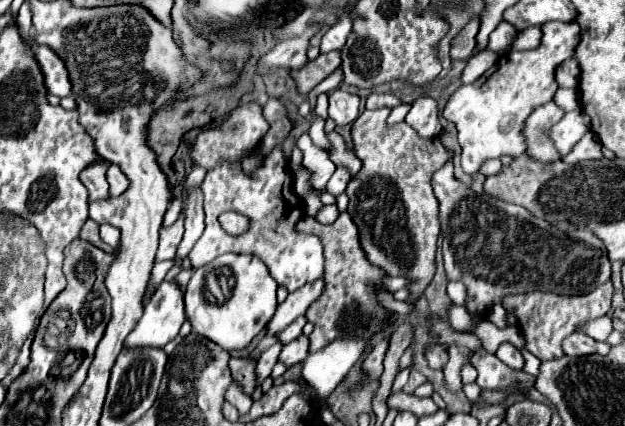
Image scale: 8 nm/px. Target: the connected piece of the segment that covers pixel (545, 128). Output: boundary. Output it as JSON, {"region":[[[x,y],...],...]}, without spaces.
{"region":[[[553,101],[539,105],[533,109],[533,113],[527,117],[523,127],[523,137],[527,143],[525,153],[529,159],[539,163],[553,163],[559,161],[561,155],[551,139],[551,127],[561,121],[563,109],[559,109]]]}

